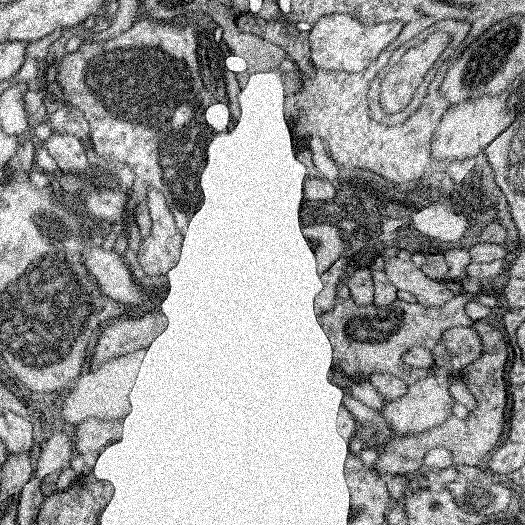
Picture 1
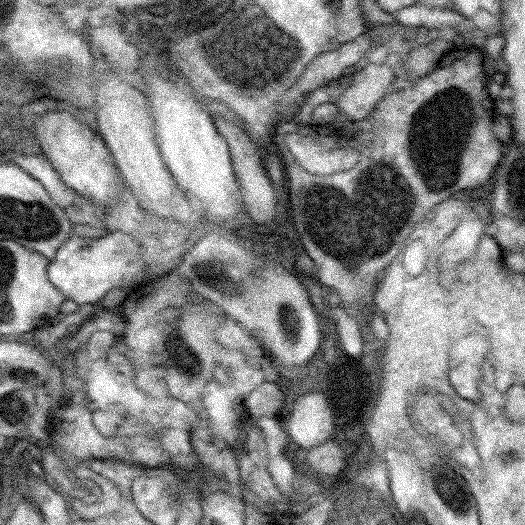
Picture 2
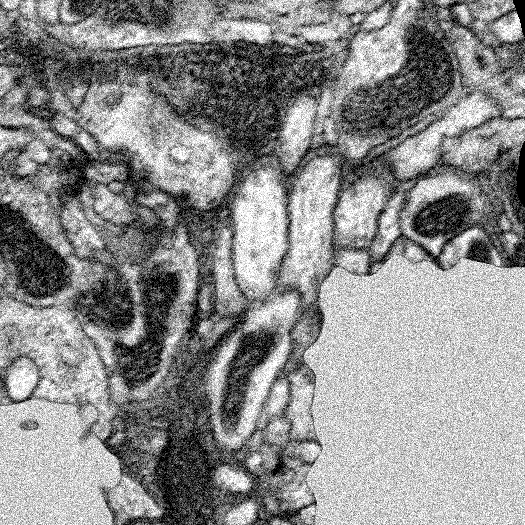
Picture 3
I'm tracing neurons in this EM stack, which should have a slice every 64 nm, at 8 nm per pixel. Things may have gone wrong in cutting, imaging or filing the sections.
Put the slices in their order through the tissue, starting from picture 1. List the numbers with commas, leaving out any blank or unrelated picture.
1, 2, 3

